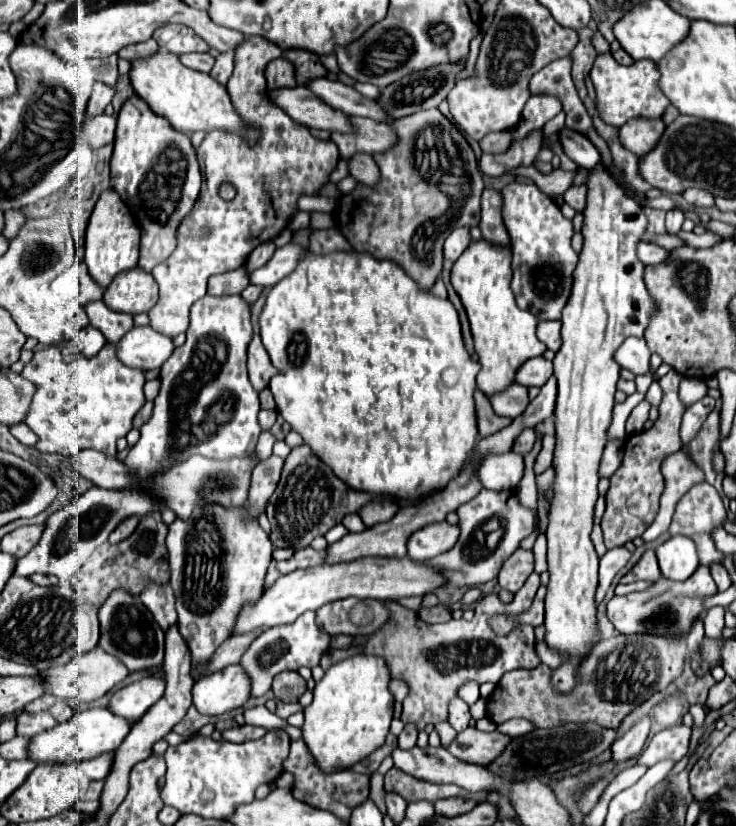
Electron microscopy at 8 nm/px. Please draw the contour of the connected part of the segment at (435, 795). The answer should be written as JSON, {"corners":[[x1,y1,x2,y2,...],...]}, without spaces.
{"corners":[[395,767,385,773,385,789,399,793,407,803,411,803,411,801,435,803,439,799,449,799,449,797,469,797,469,799,475,799,477,803,481,803,487,799,489,791,491,791,491,789,483,789,477,793,469,793,457,785,435,785,435,783,411,777]]}

